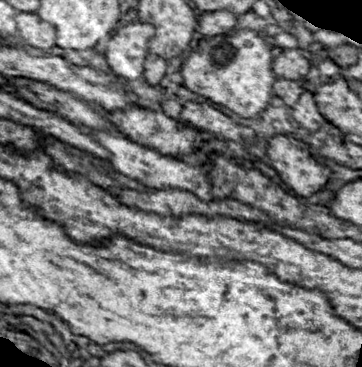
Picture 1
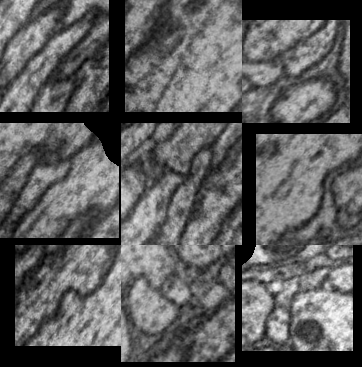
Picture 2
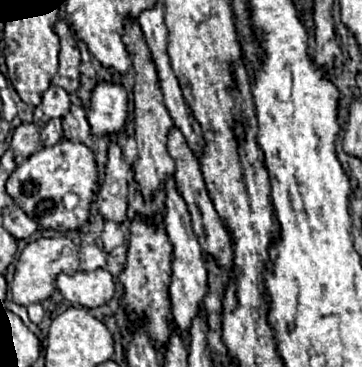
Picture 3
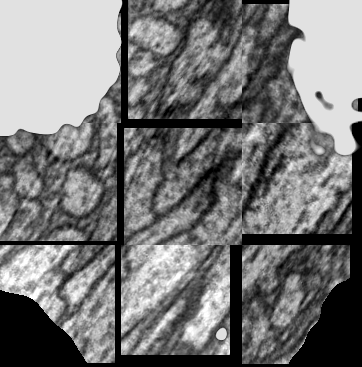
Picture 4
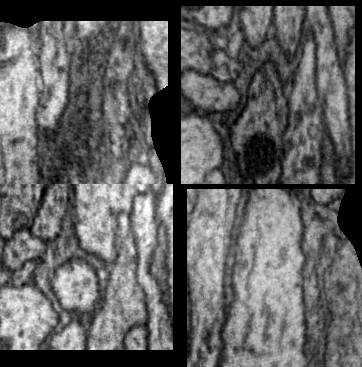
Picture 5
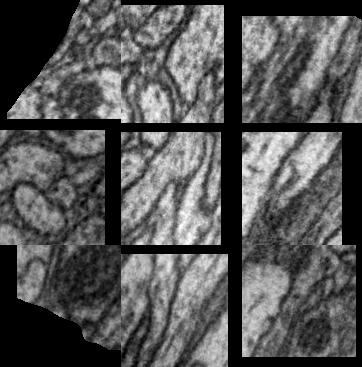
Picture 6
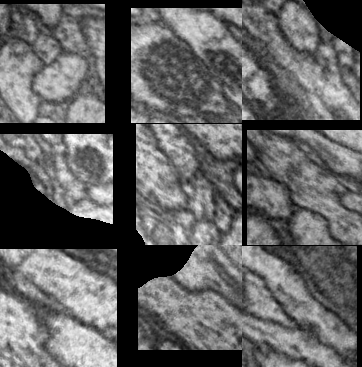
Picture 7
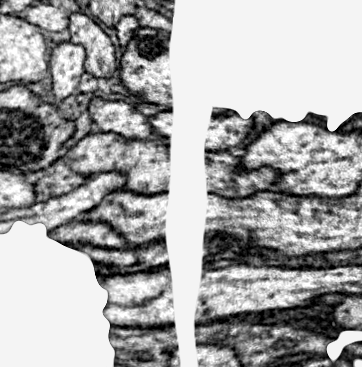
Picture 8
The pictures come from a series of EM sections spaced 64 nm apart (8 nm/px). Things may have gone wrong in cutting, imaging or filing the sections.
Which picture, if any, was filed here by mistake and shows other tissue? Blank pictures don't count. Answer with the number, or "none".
none

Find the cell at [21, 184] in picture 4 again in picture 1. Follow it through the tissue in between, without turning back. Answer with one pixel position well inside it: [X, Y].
[304, 114]

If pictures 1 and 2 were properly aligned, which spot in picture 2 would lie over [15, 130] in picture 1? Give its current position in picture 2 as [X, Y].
[57, 84]

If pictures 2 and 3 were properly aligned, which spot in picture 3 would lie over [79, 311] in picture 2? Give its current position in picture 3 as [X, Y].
[286, 266]

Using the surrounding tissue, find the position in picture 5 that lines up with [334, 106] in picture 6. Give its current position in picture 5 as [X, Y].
[29, 61]

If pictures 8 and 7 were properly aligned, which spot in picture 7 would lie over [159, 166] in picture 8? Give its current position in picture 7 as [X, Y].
[315, 186]

